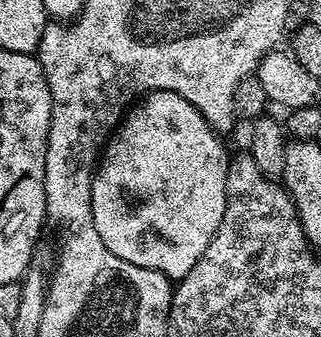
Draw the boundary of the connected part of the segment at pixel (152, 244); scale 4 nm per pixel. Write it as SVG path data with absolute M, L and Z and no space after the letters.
M153 90L153 91L152 91L152 93L151 93L151 94L145 94L145 95L143 95L143 97L141 97L141 98L140 98L140 99L139 99L139 101L137 101L137 102L136 102L136 103L135 103L135 105L133 105L133 106L132 106L132 107L131 107L131 109L129 109L129 110L128 110L128 111L127 111L127 113L125 113L125 115L124 115L124 117L123 117L123 118L121 118L121 120L120 120L120 125L119 125L119 126L117 126L117 127L116 127L116 129L115 129L115 130L113 130L113 131L112 131L112 133L111 133L111 135L110 135L110 137L109 137L109 139L108 139L108 141L107 141L107 143L106 143L106 145L105 145L105 147L104 147L104 149L103 149L103 151L102 151L102 153L101 153L101 155L100 155L100 157L99 157L99 159L98 159L98 165L97 165L97 167L96 167L96 173L95 173L95 174L93 174L93 175L92 175L92 211L93 211L93 212L94 212L94 228L98 228L98 236L102 236L102 244L106 244L106 248L110 248L110 252L114 252L114 256L118 256L118 260L126 260L126 261L127 261L127 262L129 262L129 263L130 263L130 264L134 264L134 265L135 265L135 266L137 266L137 267L138 267L138 268L150 268L150 269L151 269L151 270L153 270L153 271L154 271L154 272L162 272L162 273L163 273L163 274L164 274L164 275L166 275L166 276L167 276L167 278L169 278L169 280L179 280L179 279L182 279L182 278L185 278L185 276L187 276L187 275L188 275L188 273L189 273L189 272L190 272L190 268L194 268L194 264L198 264L198 260L199 260L199 259L200 259L200 257L201 257L201 256L202 256L202 252L206 252L206 244L210 244L210 240L214 240L214 232L218 232L218 224L222 224L222 212L226 212L226 172L227 172L227 171L228 171L228 163L229 163L229 161L230 161L230 153L229 153L229 154L228 154L228 150L229 150L229 147L228 147L228 146L227 146L227 145L226 145L226 142L225 142L225 146L226 146L226 147L224 147L224 142L223 142L223 140L222 140L222 139L220 139L220 138L223 138L223 137L221 137L221 135L220 135L220 134L219 134L219 133L217 133L217 131L215 131L215 130L213 130L213 129L212 129L212 125L210 125L210 123L209 123L209 122L208 122L208 121L206 121L206 119L204 119L204 117L203 117L203 116L202 116L202 112L198 112L198 108L194 108L194 104L190 104L190 100L182 100L182 96L178 96L178 95L177 95L177 94L175 94L175 93L174 93L174 92L166 92L166 91L165 91L165 90Z

